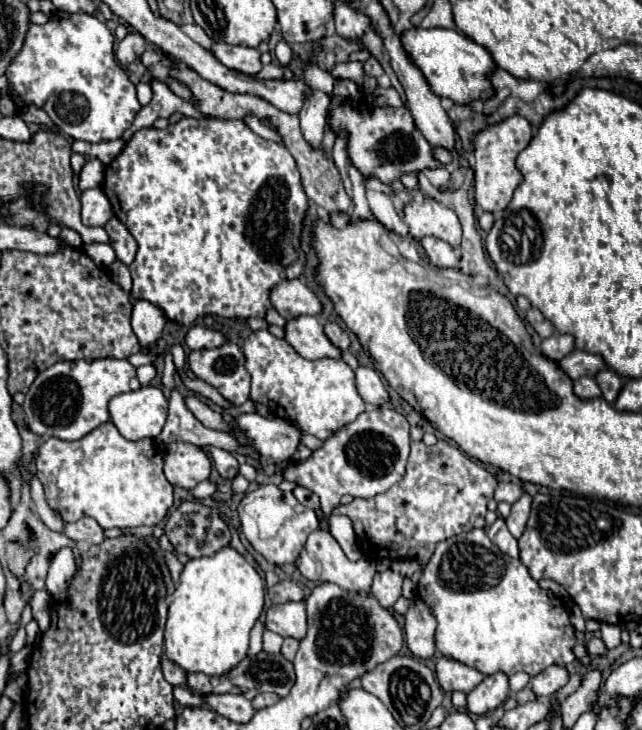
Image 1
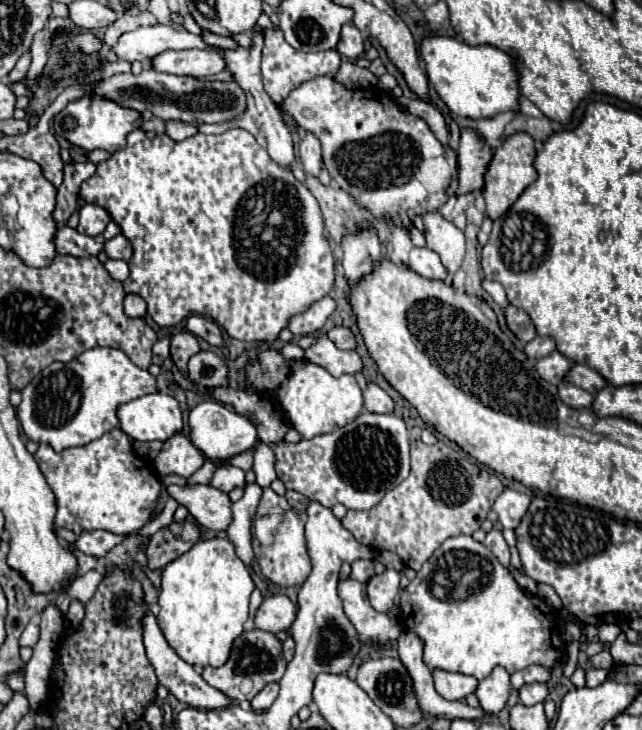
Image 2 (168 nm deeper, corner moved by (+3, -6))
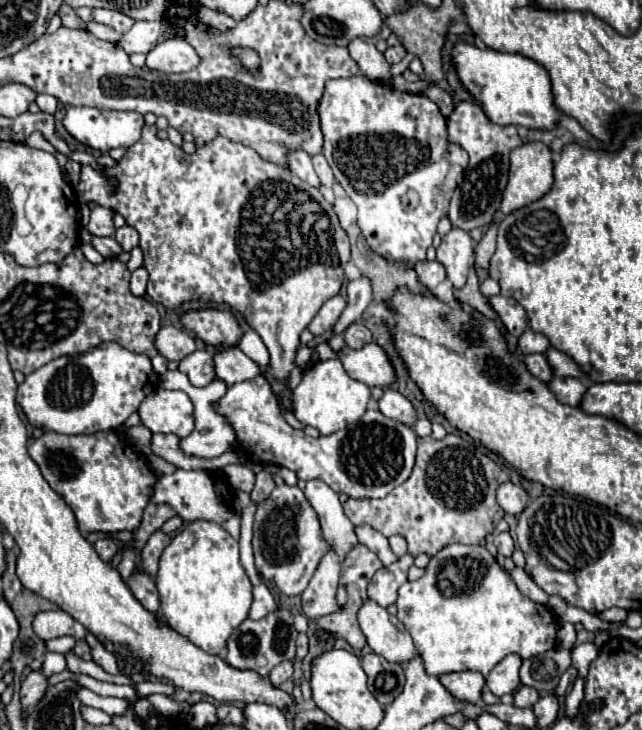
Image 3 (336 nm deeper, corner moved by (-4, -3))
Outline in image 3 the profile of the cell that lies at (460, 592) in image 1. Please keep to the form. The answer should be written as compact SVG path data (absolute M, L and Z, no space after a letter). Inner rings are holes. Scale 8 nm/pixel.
M449 545L431 557L427 573L417 581L407 581L399 587L397 619L405 625L413 637L415 649L423 659L429 675L441 677L453 671L479 671L485 677L489 671L509 653L517 653L523 659L545 653L557 645L557 619L545 605L539 605L525 597L515 581L501 569L501 565L489 555L483 545Z

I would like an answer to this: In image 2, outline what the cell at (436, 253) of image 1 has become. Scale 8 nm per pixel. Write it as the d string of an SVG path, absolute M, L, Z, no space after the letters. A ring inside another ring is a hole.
M414 246L410 252L408 264L416 274L420 274L424 278L432 278L432 280L446 280L448 278L448 270L440 262L440 256L428 248Z

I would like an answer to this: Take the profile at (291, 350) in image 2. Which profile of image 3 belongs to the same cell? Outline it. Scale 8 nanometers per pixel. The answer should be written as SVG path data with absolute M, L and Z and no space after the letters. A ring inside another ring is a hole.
M319 343L317 347L315 347L315 353L313 353L313 363L317 363L317 361L327 361L327 359L335 359L337 357L337 353L327 345L327 343Z

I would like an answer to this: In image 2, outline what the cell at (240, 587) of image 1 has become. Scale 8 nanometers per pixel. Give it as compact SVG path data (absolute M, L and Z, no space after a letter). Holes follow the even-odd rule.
M200 540L190 552L182 554L162 570L158 626L166 642L184 662L202 668L220 668L230 658L234 640L244 632L254 588L250 570L236 556L230 540Z

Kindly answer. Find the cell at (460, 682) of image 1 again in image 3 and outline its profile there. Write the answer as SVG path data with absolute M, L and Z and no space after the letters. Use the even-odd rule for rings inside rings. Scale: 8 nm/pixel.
M459 671L447 673L439 677L443 687L457 699L465 703L477 703L481 699L481 691L485 687L485 679L477 671Z

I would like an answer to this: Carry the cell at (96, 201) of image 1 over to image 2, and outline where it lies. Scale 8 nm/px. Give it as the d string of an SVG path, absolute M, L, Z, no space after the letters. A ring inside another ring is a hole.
M84 204L80 208L80 224L76 230L86 236L96 236L96 234L104 232L104 228L108 226L110 220L112 218L104 208L100 208L96 204Z

